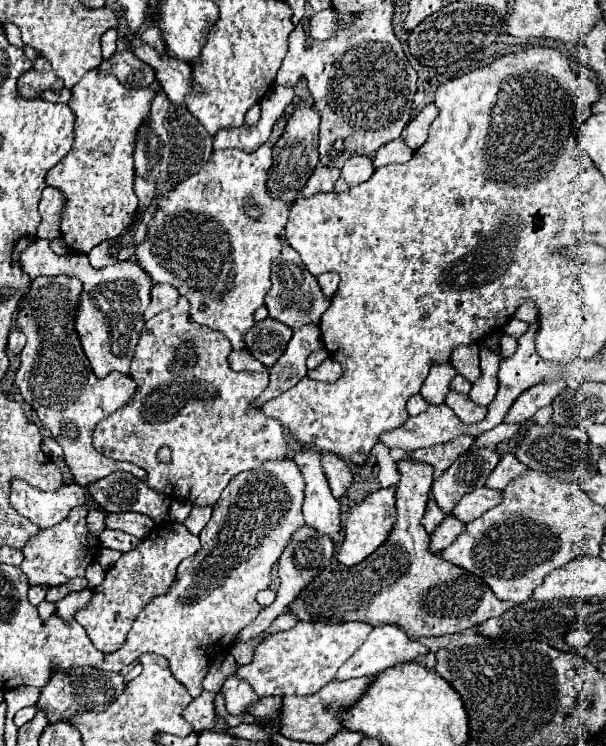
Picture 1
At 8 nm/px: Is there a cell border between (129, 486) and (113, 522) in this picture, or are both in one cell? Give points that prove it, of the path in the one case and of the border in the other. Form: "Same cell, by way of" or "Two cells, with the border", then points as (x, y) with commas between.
Two cells, with the border (108, 513), (141, 513), (142, 515), (147, 515), (148, 517), (150, 517), (154, 521), (156, 528)

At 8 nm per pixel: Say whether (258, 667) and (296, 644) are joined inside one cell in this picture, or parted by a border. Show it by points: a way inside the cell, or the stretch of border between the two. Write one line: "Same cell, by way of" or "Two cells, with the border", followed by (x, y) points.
Same cell, by way of (279, 645)

